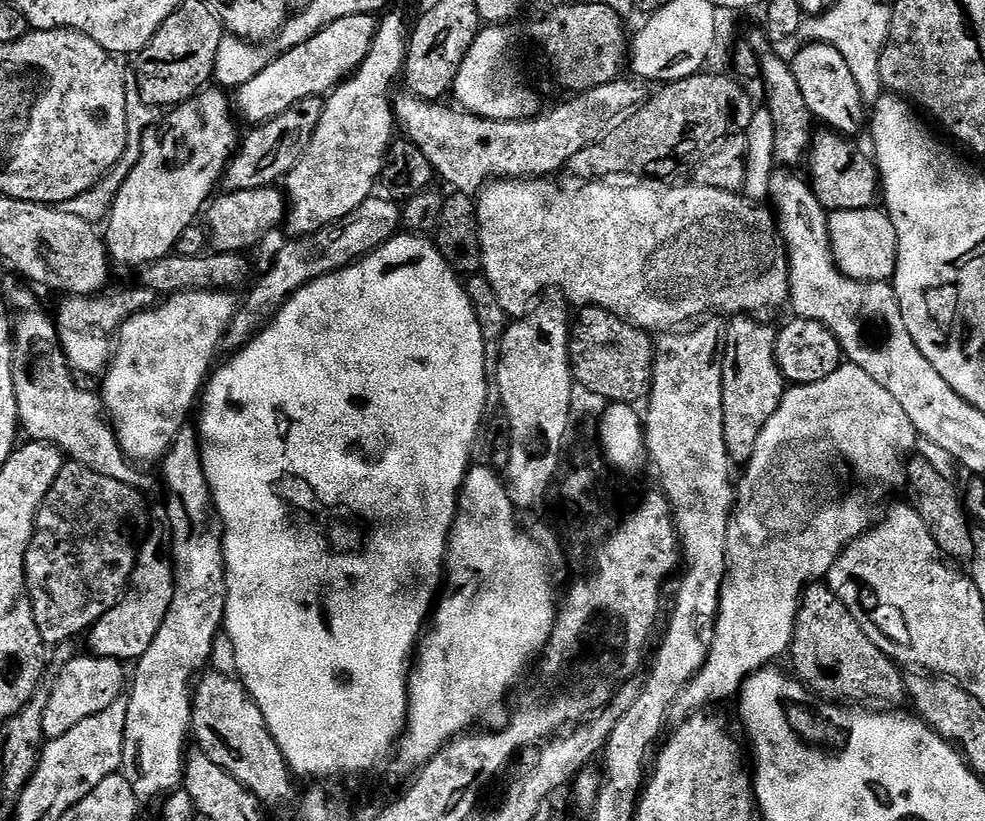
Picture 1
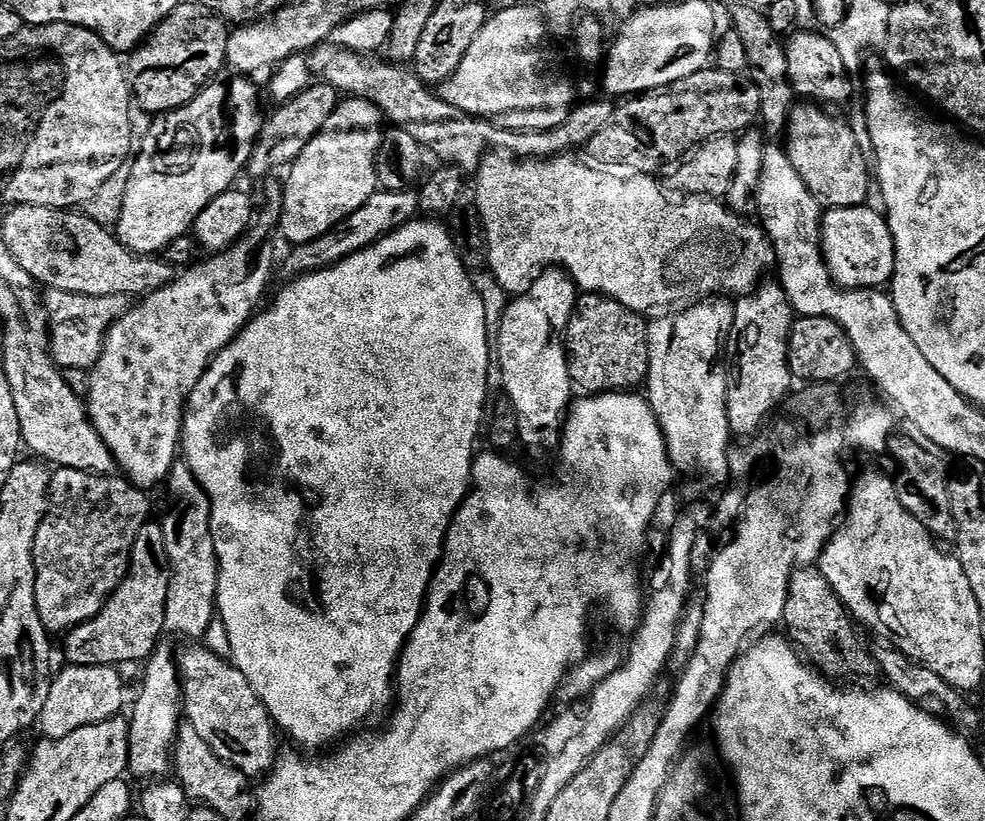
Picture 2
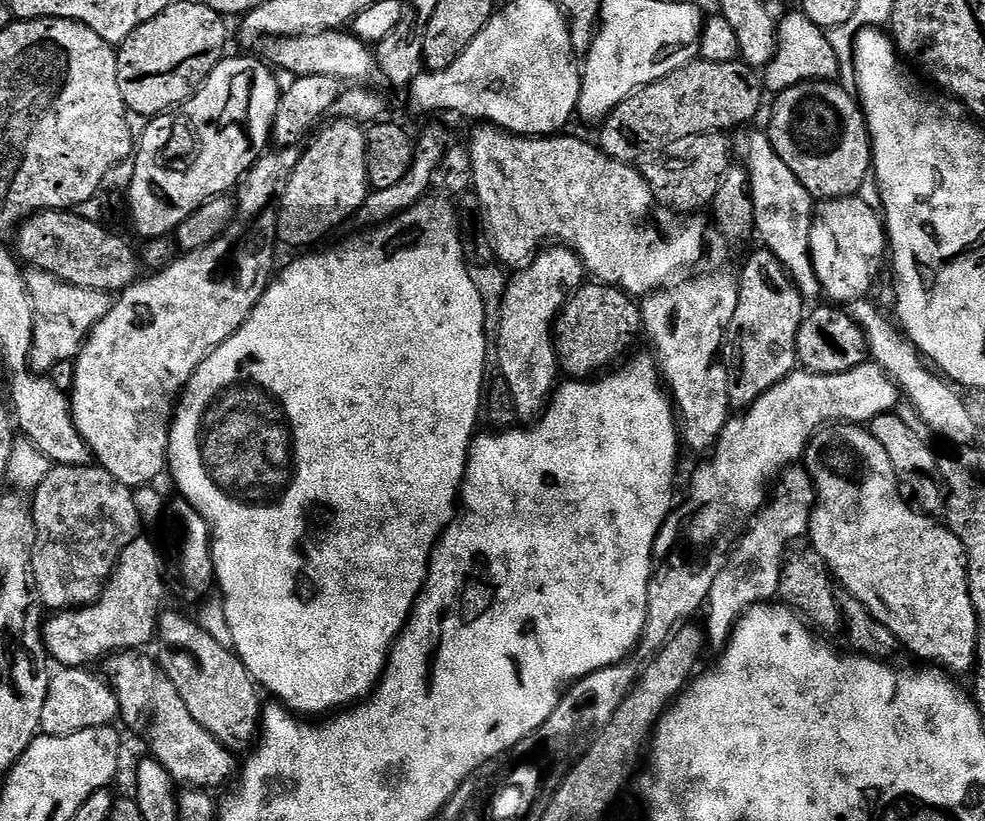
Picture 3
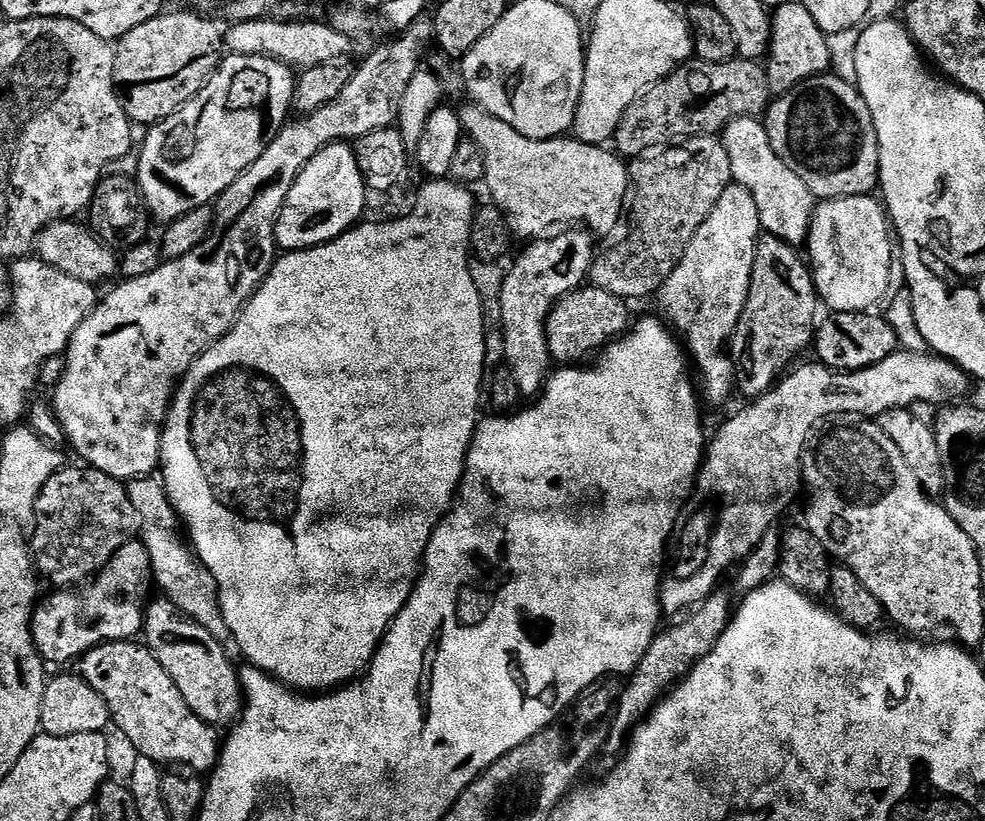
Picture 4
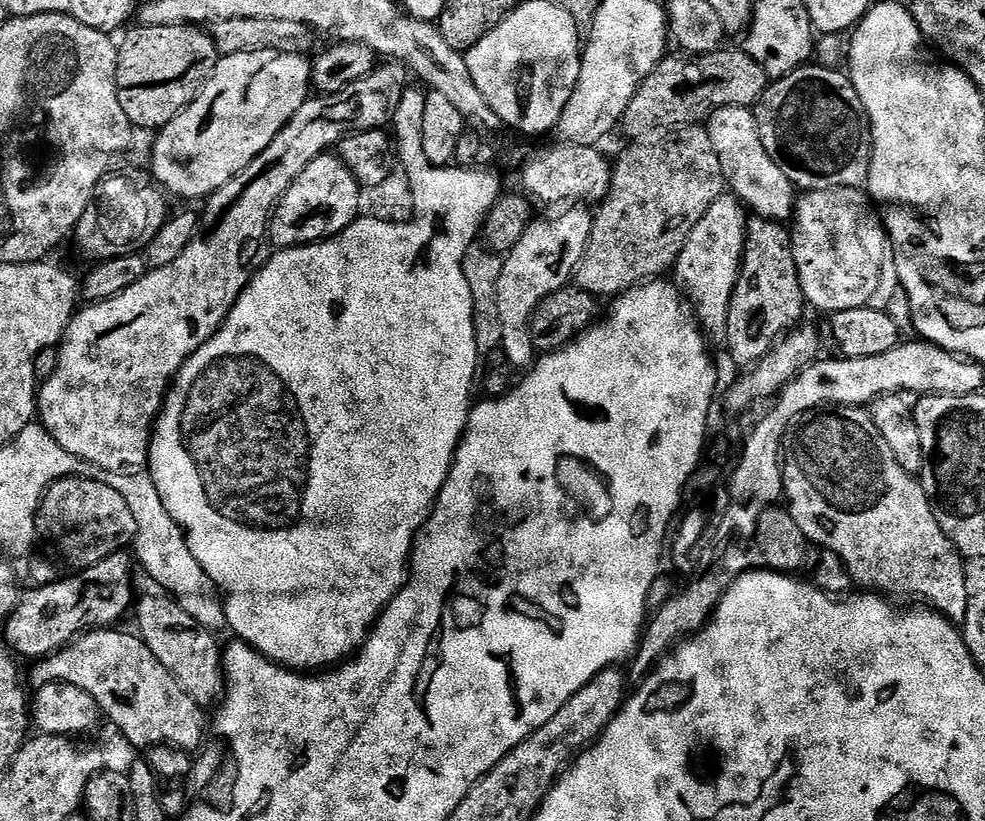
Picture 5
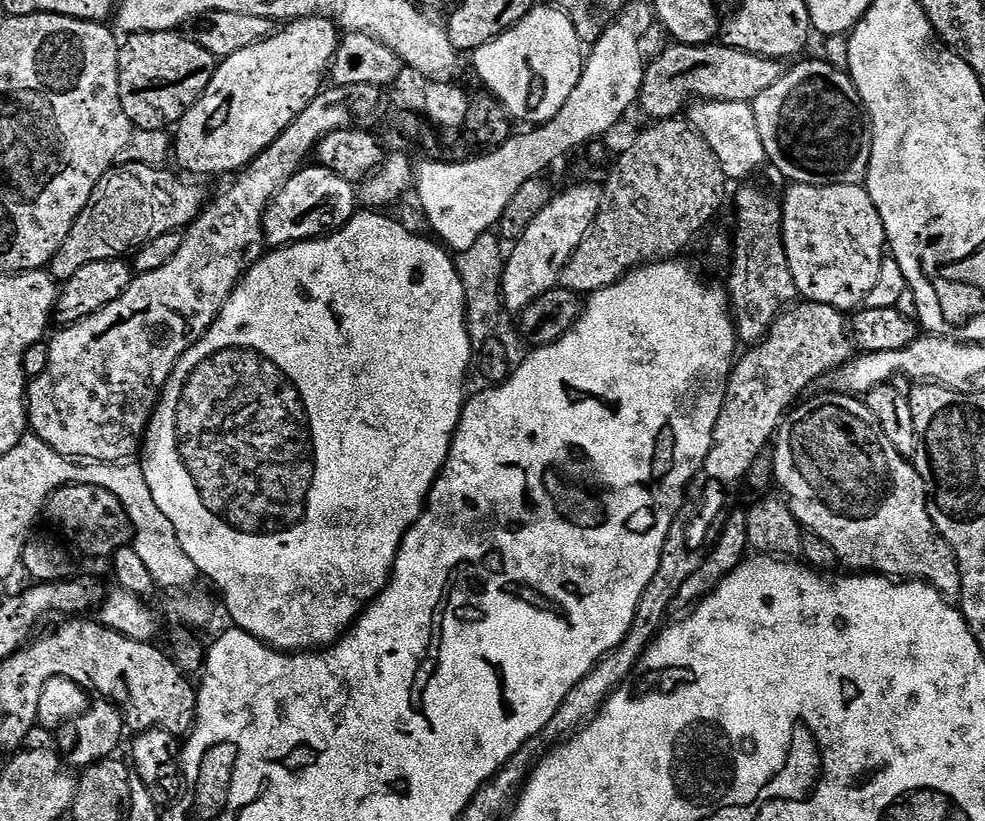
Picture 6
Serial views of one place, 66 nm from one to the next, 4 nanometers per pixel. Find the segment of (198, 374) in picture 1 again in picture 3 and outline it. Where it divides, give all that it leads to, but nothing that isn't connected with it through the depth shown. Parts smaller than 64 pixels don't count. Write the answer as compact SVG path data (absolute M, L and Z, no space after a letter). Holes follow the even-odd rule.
M295 147L272 150L261 156L235 193L236 215L223 235L202 250L179 255L169 268L149 275L149 280L139 279L121 291L106 318L94 326L77 354L70 387L74 426L88 443L95 463L127 488L135 490L151 485L160 475L165 475L168 435L181 392L207 356L250 318L254 306L258 306L262 294L272 283L277 267L278 209L301 155L301 149Z

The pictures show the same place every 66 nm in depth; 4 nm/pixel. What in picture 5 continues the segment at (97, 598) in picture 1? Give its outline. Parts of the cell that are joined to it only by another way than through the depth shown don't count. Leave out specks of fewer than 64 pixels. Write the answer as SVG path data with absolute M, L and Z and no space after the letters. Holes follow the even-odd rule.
M67 476L49 486L36 516L36 526L39 535L43 539L45 536L76 570L102 562L102 558L127 549L136 539L134 514L130 514L126 498L114 486L106 486L106 482L81 476Z

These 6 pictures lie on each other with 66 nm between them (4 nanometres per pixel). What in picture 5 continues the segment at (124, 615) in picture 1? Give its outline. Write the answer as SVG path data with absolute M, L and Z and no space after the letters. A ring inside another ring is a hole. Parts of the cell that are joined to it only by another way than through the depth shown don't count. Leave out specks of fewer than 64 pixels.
M121 550L83 569L82 574L72 574L76 576L69 580L57 578L50 584L36 586L33 592L25 591L7 617L3 635L23 659L25 656L28 662L35 662L62 651L85 632L119 625L119 620L134 608L133 573L133 553Z

